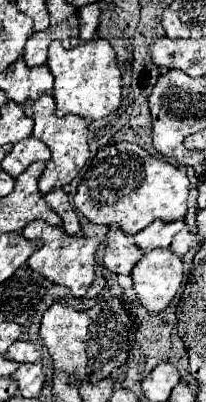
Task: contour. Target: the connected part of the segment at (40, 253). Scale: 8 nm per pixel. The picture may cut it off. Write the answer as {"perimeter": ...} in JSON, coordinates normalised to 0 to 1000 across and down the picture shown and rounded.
{"perimeter":[[[150,550],[112,570],[112,590],[180,595],[209,590],[209,609],[141,639],[141,664],[248,694],[257,704],[316,709],[354,724],[364,739],[403,739],[432,719],[432,709],[461,694],[461,624],[481,614],[471,590],[374,590],[374,585],[316,585],[296,565],[228,560],[218,550]]]}

